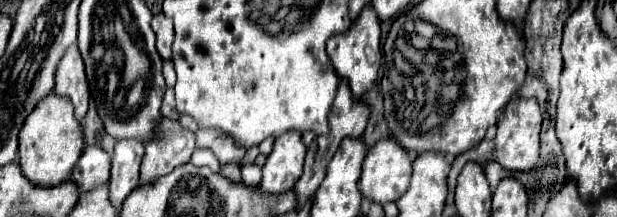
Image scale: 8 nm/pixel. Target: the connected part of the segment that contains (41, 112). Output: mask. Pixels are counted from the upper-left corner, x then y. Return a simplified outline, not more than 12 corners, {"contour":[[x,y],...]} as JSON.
{"contour":[[44,97],[20,131],[18,163],[62,183],[84,149],[72,103]]}

